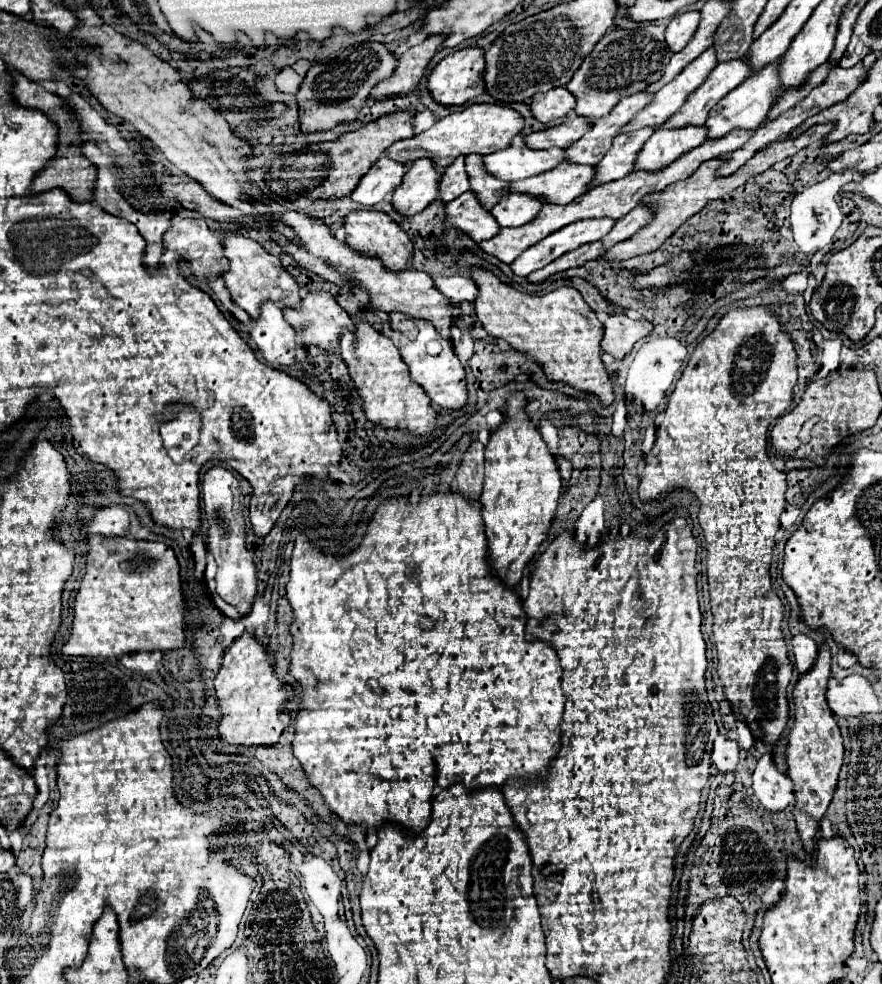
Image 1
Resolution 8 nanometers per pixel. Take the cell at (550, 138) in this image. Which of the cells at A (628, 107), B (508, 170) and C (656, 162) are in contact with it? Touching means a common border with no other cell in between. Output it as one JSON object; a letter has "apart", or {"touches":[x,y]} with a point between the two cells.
{"A":{"touches":[580,137]},"B":{"touches":[544,149]},"C":"apart"}

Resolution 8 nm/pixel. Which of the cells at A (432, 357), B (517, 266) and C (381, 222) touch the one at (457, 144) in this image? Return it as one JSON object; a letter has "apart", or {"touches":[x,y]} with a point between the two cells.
{"A":"apart","B":"apart","C":"apart"}

